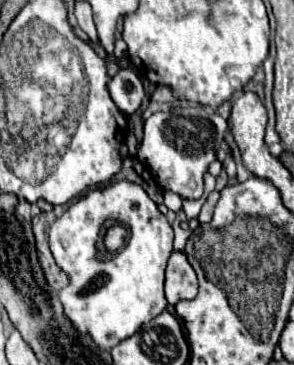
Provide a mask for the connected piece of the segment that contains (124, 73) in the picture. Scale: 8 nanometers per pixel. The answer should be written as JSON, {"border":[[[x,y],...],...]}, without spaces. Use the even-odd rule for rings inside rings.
{"border":[[[131,67],[121,69],[109,85],[109,95],[121,109],[121,113],[125,113],[127,117],[133,115],[141,107],[141,101],[145,97],[141,77]]]}

